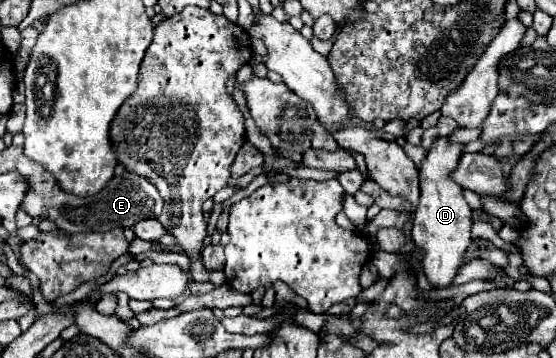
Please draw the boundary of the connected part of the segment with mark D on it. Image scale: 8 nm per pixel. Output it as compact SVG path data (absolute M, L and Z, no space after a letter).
M435 141L435 145L429 149L429 155L425 157L421 165L421 199L413 213L413 229L411 237L415 241L415 249L419 249L421 267L435 289L445 289L453 283L459 269L465 265L467 247L471 245L471 207L461 195L461 185L447 181L449 173L457 167L457 161L461 157L463 145L449 145L447 141Z

